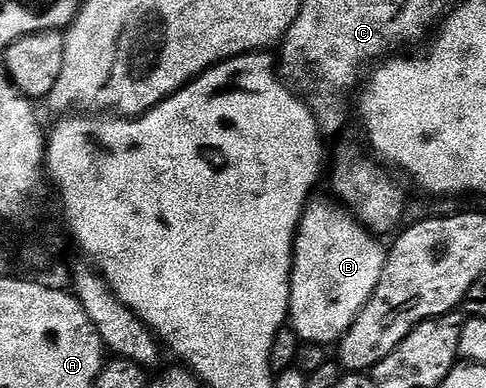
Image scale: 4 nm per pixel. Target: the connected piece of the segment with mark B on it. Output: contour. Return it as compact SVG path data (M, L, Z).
M312 198L303 211L299 228L295 230L295 255L291 259L289 326L299 334L304 343L338 344L349 325L353 325L357 313L361 313L361 309L373 297L373 289L377 289L377 281L381 281L381 273L387 260L387 251L379 244L382 242L346 207L334 198L331 199Z

